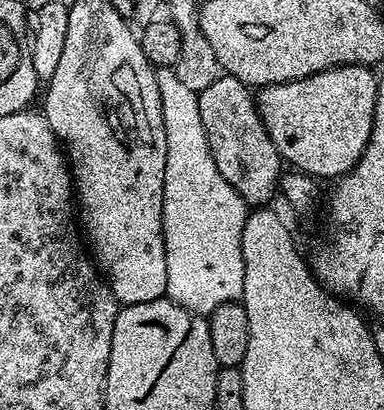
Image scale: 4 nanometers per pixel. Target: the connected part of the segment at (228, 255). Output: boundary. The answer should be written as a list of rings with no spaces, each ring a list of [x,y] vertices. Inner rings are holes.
[[[160,66],[156,69],[155,79],[159,85],[161,96],[161,108],[163,109],[163,123],[165,124],[165,144],[167,155],[165,156],[165,188],[163,189],[163,239],[165,240],[165,272],[167,273],[166,297],[176,302],[181,308],[185,308],[190,314],[208,316],[215,309],[226,302],[239,302],[245,288],[245,260],[243,259],[243,229],[247,223],[249,207],[239,193],[217,172],[217,160],[213,160],[213,152],[209,148],[209,136],[205,136],[205,124],[201,124],[201,108],[199,107],[199,91],[189,88],[181,81],[178,72],[170,66]]]

